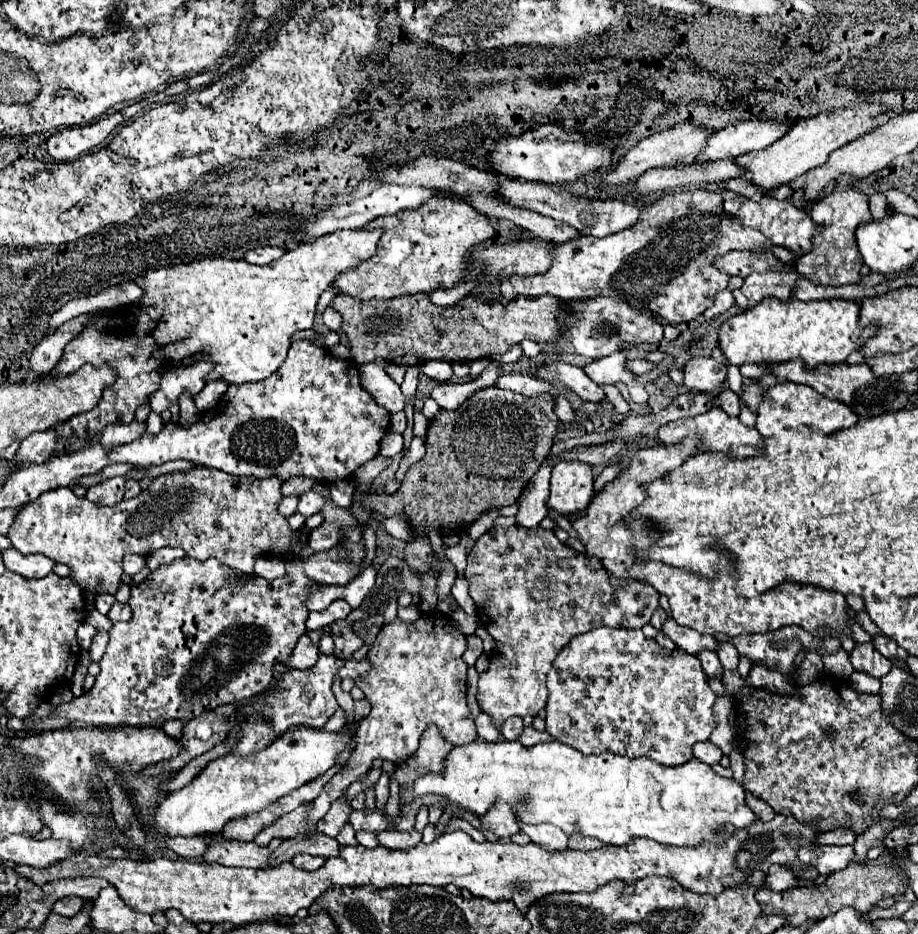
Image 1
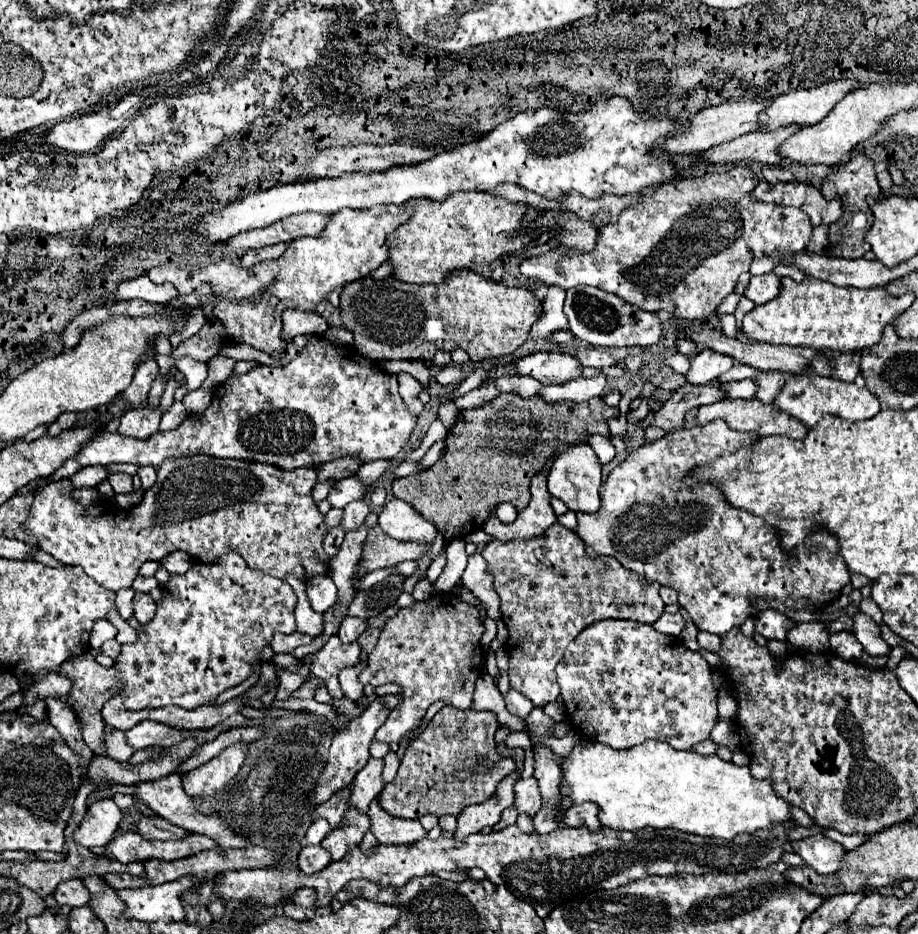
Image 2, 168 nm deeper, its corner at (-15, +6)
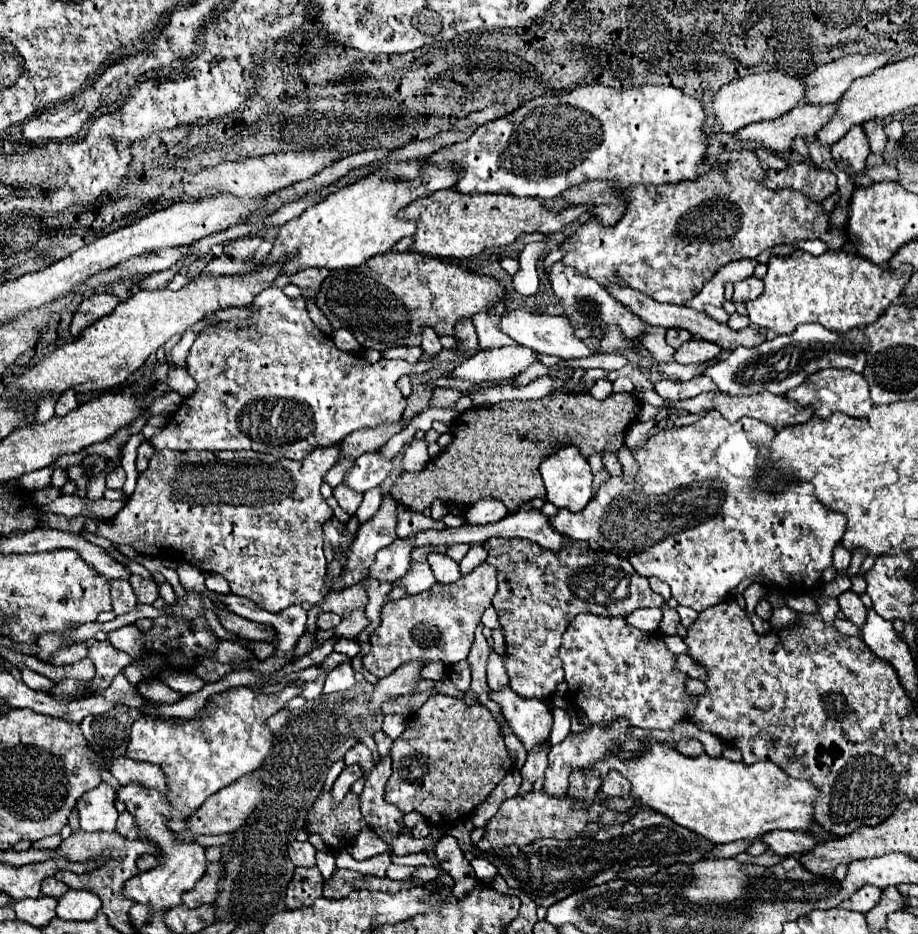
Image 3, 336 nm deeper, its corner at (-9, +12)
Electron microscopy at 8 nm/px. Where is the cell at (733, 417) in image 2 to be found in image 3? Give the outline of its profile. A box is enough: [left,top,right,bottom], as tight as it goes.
[643,390,813,430]

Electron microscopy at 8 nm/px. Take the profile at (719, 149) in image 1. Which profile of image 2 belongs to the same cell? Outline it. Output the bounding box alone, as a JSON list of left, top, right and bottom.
[759,80,857,130]

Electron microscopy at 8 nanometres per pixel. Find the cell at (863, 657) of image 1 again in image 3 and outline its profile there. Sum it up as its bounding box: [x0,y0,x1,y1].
[837,590,867,626]

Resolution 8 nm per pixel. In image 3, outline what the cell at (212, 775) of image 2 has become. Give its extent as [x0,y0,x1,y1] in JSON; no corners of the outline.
[117,686,303,912]

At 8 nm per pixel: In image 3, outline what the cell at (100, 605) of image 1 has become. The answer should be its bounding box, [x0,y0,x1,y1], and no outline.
[111,580,135,616]

